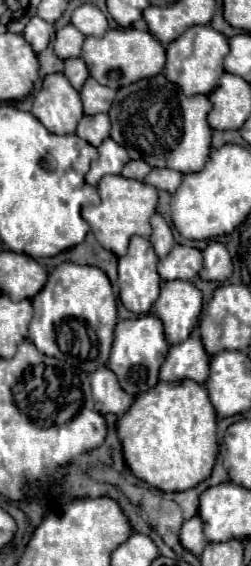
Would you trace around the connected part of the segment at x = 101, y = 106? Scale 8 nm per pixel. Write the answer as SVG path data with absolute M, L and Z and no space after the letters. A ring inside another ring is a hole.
M92 77L86 81L84 89L80 91L82 103L84 103L84 113L86 115L94 115L94 113L108 113L112 101L114 101L116 91L106 87L106 85L98 85L98 81L94 81Z

